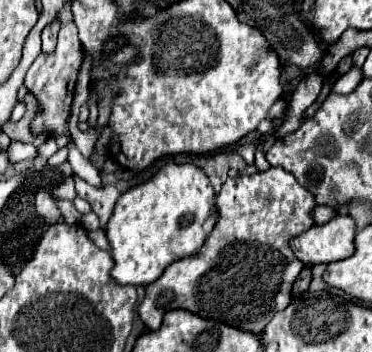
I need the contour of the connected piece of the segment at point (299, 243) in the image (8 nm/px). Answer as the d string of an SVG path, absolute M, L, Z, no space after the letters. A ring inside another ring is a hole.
M336 215L324 225L314 225L306 233L294 237L290 247L304 265L334 263L354 255L356 223L350 215Z

